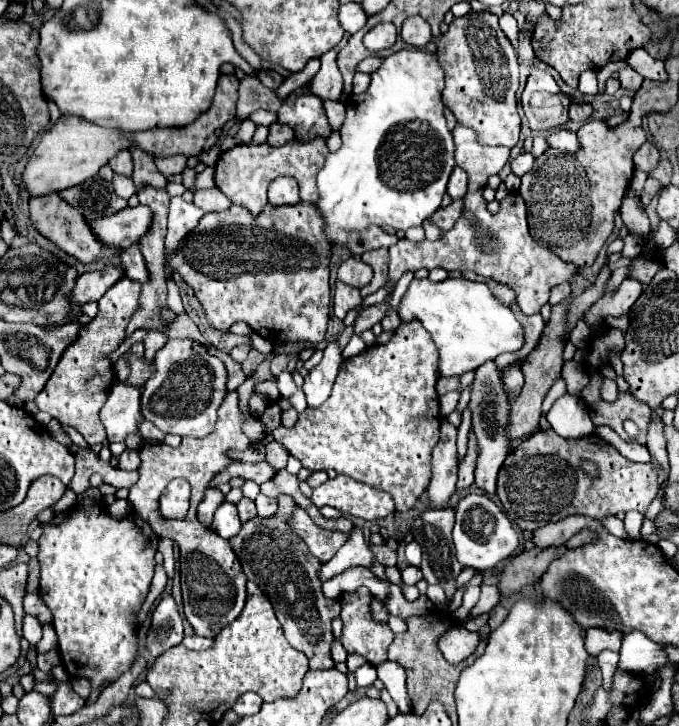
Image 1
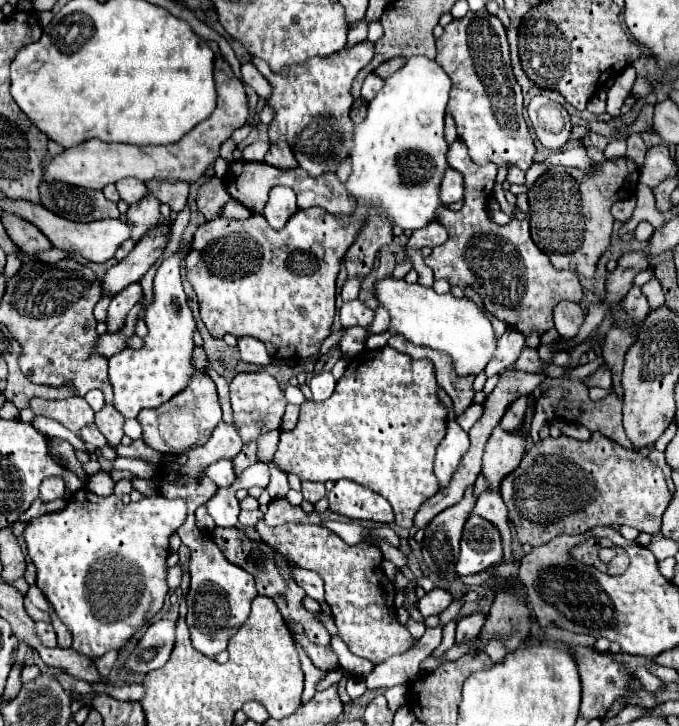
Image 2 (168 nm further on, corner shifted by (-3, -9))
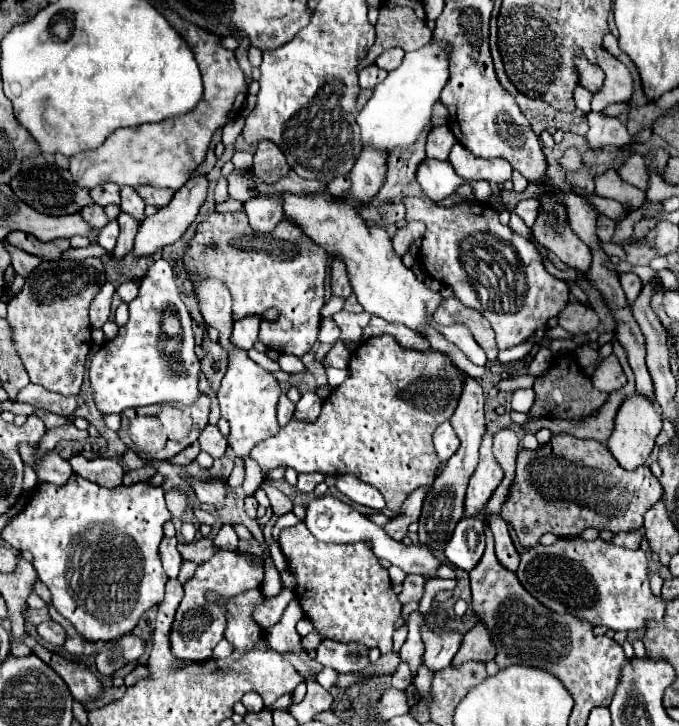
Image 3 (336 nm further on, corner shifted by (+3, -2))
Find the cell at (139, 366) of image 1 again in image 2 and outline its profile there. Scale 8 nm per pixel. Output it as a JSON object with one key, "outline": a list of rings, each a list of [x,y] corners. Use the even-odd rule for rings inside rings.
{"outline":[[[176,252],[172,258],[164,260],[154,276],[154,300],[146,308],[144,322],[148,334],[144,336],[144,346],[140,350],[124,348],[122,352],[110,356],[108,380],[114,390],[114,408],[124,418],[136,418],[140,410],[158,408],[172,396],[182,392],[194,374],[192,352],[194,352],[194,330],[196,322],[192,310],[186,302],[180,278],[180,258],[184,254]]]}

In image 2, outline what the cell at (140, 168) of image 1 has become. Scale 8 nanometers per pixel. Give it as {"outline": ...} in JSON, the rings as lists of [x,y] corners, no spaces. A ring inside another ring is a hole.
{"outline":[[[148,194],[146,198],[142,198],[142,202],[134,204],[128,208],[128,224],[132,226],[132,234],[130,240],[138,242],[150,228],[154,228],[160,220],[160,202]]]}

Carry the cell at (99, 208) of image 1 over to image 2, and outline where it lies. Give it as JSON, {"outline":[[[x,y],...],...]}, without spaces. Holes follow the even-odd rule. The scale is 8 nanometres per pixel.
{"outline":[[[56,180],[40,184],[40,204],[70,222],[94,222],[120,216],[116,204],[106,200],[102,190],[78,188]]]}

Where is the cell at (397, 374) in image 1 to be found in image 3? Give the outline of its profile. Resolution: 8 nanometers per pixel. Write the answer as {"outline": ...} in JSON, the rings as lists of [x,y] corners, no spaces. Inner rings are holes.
{"outline":[[[388,335],[372,337],[354,349],[348,371],[348,379],[340,387],[332,389],[332,393],[324,399],[316,421],[300,421],[292,417],[290,423],[284,425],[276,435],[256,445],[256,449],[250,451],[250,457],[264,471],[284,465],[296,469],[296,473],[322,473],[334,477],[350,473],[376,487],[386,499],[386,507],[398,515],[406,497],[422,485],[432,485],[438,475],[440,461],[436,461],[432,433],[440,423],[448,421],[452,409],[456,407],[456,397],[460,397],[462,371],[456,369],[448,355],[440,351],[410,351],[400,347]]]}

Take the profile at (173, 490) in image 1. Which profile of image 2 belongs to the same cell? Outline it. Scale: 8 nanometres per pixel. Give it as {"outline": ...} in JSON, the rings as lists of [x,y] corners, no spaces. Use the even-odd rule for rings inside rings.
{"outline":[[[82,488],[82,492],[74,492],[74,496],[70,496],[60,512],[38,516],[26,524],[22,538],[26,542],[28,556],[40,574],[36,584],[54,606],[58,618],[72,632],[74,650],[88,658],[104,656],[108,650],[120,650],[144,624],[154,618],[154,614],[160,612],[168,594],[168,538],[180,528],[184,520],[184,500],[168,500],[156,494],[124,504],[116,496],[102,498],[88,488]]]}

